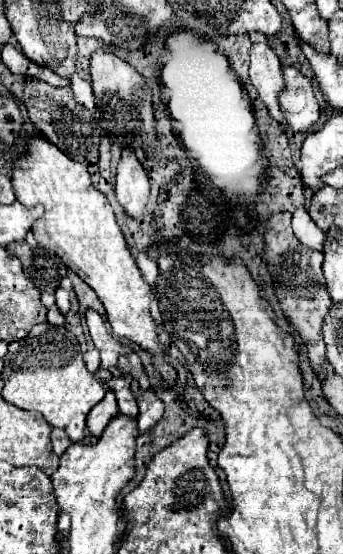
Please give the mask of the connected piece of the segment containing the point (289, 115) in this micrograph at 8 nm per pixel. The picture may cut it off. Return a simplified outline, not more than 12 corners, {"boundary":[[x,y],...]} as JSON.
{"boundary":[[284,68],[280,108],[296,132],[320,118],[310,80]]}

